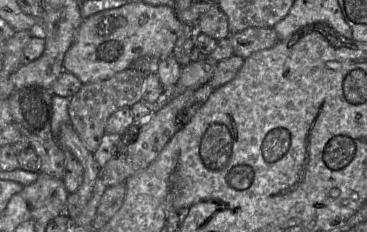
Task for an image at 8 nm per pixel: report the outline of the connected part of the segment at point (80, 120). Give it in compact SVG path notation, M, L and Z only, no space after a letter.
M129 67L108 79L82 84L81 88L69 98L70 123L91 153L94 154L101 143L108 118L118 109L131 107L142 100L145 76L143 72Z

